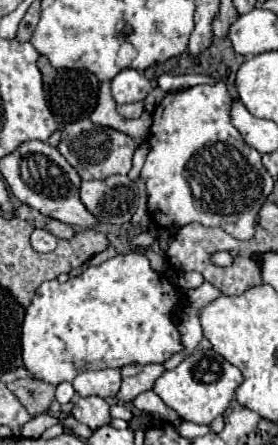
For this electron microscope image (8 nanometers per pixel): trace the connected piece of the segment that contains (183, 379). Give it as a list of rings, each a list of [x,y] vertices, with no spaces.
[[[195,351],[193,355],[185,357],[175,369],[165,371],[153,385],[153,391],[161,397],[161,401],[167,407],[177,411],[177,415],[183,421],[191,421],[191,423],[197,423],[197,425],[209,425],[215,417],[223,415],[223,411],[227,409],[227,405],[233,399],[235,389],[243,383],[241,371],[237,367],[233,367],[229,361],[225,361],[225,359],[221,359],[221,373],[219,373],[217,381],[213,381],[213,383],[199,381],[197,375],[195,375],[195,369],[205,359],[205,355],[207,355],[205,351]]]

